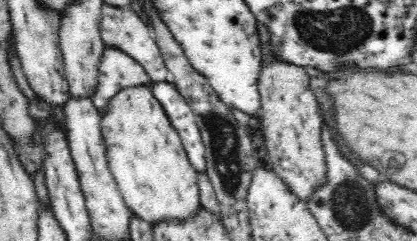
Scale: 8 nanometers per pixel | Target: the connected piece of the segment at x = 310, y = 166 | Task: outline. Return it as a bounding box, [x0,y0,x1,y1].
[256,21,326,202]

